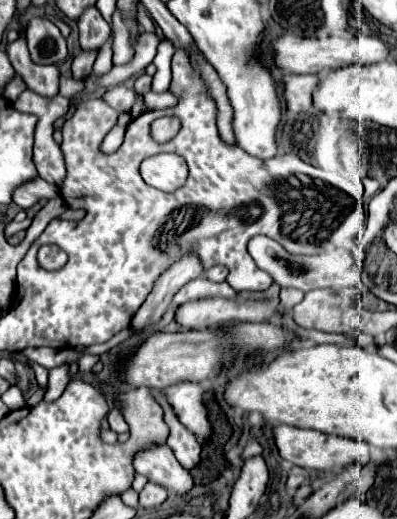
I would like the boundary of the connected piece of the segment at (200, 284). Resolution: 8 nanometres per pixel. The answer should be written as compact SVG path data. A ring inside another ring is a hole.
M199 277L199 279L193 279L191 283L183 285L181 291L173 297L173 305L181 305L185 301L191 301L191 299L203 299L203 297L223 297L223 295L215 295L215 289L217 289L217 283L211 283L207 281L205 277Z

